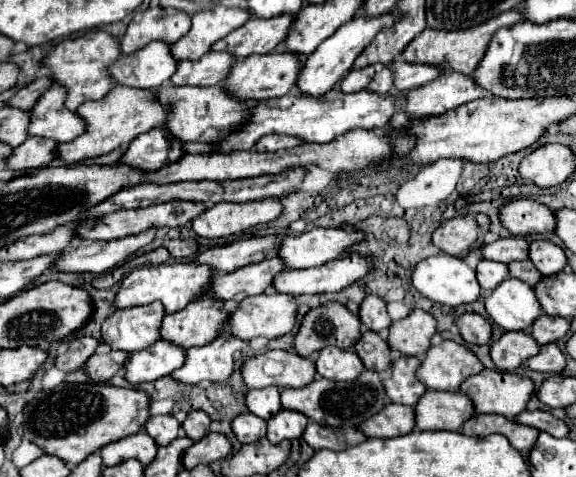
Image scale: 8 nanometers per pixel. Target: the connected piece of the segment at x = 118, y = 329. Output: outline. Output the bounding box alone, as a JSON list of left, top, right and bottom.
[101,303,163,351]

